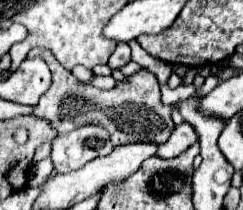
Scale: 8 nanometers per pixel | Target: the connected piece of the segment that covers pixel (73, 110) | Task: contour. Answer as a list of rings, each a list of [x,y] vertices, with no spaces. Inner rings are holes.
[[[32,48],[28,56],[44,58],[52,72],[52,86],[40,98],[32,116],[48,120],[50,126],[54,126],[54,130],[70,132],[86,124],[98,124],[110,132],[110,140],[114,146],[132,144],[132,142],[162,144],[168,140],[174,124],[170,118],[170,108],[166,108],[160,100],[158,80],[152,72],[144,70],[140,74],[134,74],[128,78],[128,82],[118,82],[118,86],[112,90],[98,90],[92,84],[82,84],[80,80],[76,80],[72,72],[64,70],[60,62],[54,58],[54,54],[46,48]],[[116,110],[122,112],[116,114]],[[140,112],[144,112],[144,116]]]

